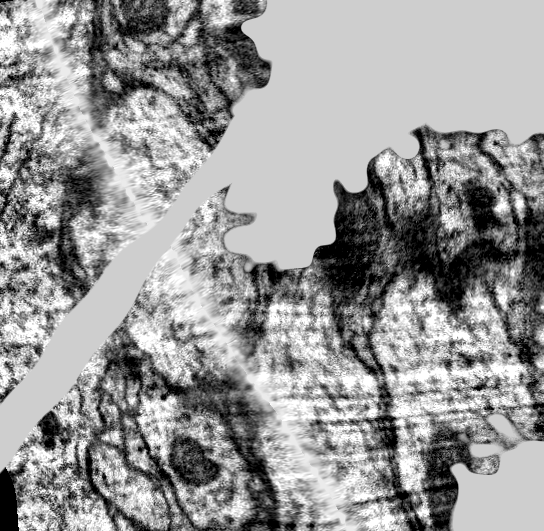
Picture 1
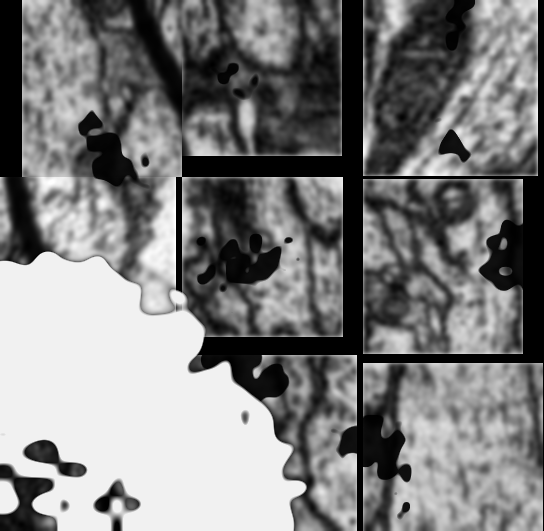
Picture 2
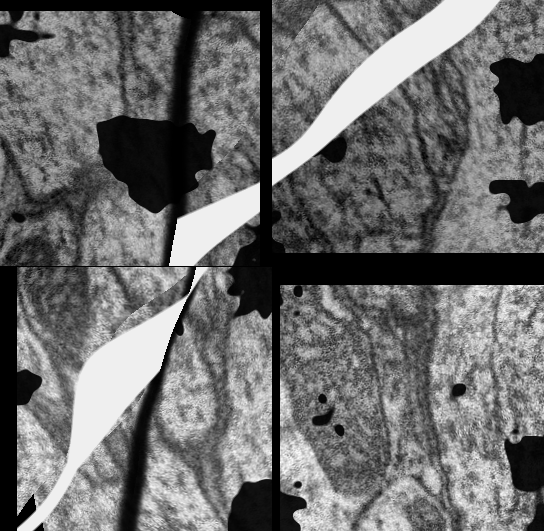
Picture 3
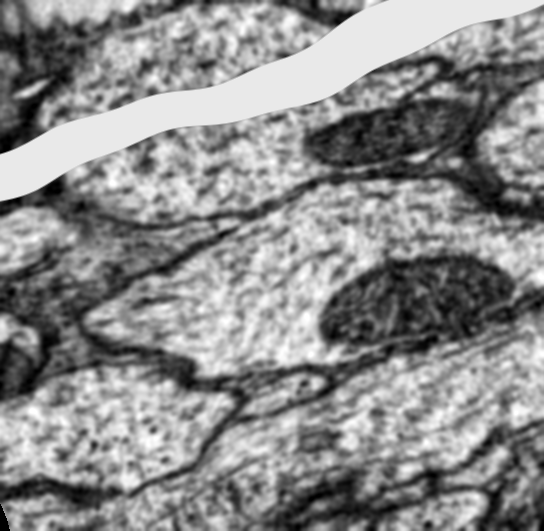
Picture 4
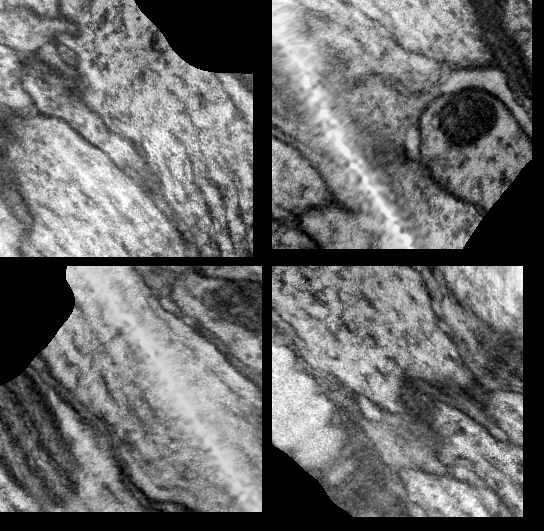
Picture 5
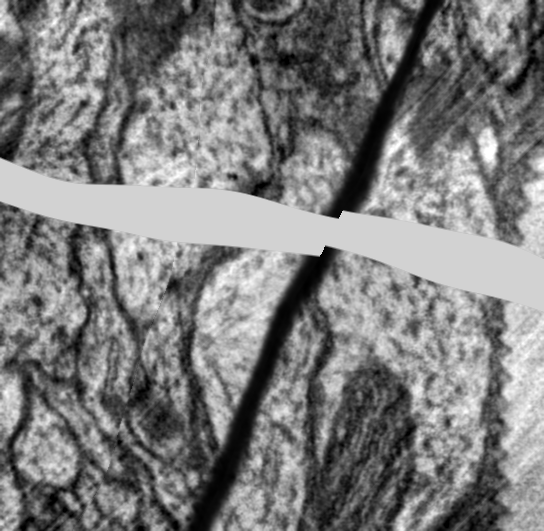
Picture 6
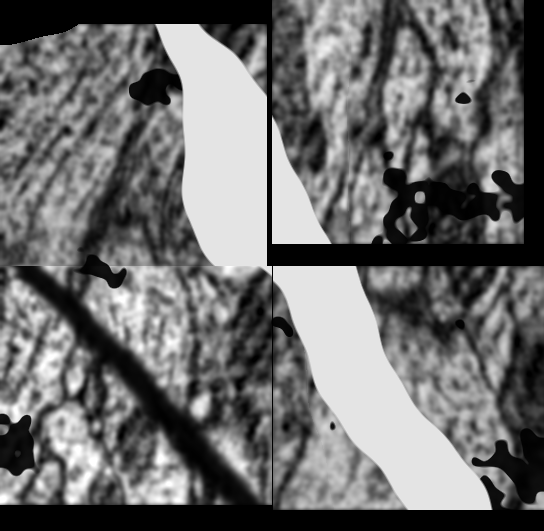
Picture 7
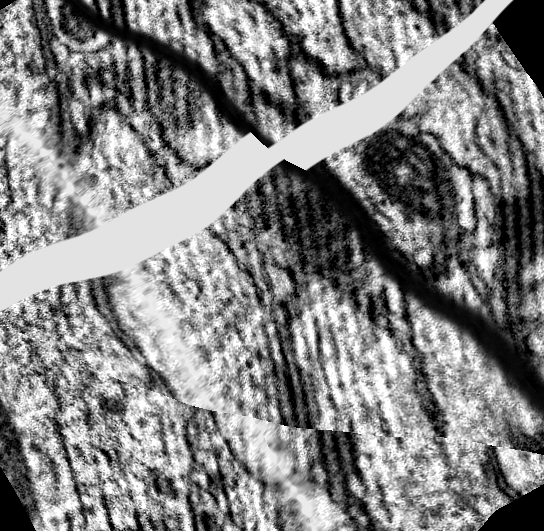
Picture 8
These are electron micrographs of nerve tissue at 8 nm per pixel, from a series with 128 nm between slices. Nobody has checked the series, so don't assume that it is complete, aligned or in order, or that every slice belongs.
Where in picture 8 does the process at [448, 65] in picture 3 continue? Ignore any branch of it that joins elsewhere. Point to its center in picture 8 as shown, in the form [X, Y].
[210, 519]

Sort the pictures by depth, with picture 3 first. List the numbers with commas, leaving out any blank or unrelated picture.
3, 7, 8, 1, 5, 6, 2, 4

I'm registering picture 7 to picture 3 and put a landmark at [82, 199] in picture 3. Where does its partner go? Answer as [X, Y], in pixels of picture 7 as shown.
[423, 341]

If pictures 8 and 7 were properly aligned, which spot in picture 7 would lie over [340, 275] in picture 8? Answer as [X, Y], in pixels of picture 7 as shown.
[266, 350]

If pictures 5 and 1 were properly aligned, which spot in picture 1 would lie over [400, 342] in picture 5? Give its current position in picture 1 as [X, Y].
[424, 289]

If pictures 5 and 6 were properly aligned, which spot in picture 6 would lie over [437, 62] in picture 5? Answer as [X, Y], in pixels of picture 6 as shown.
[241, 54]

